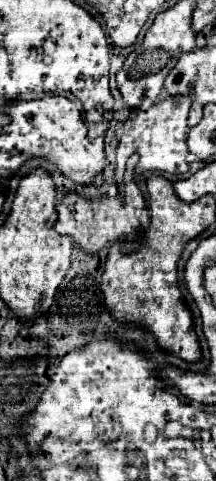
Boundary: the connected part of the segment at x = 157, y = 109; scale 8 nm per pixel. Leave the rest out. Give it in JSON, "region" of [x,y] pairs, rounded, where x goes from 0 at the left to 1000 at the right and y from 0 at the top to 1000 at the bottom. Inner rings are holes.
{"region":[[[769,200],[741,212],[694,212],[685,204],[657,208],[639,225],[602,233],[602,245],[574,254],[565,287],[537,308],[537,374],[556,378],[574,366],[583,333],[611,316],[648,324],[630,345],[630,366],[685,353],[843,362],[870,353],[870,304],[861,304],[861,274],[870,274],[870,229],[880,229],[880,200]]]}

